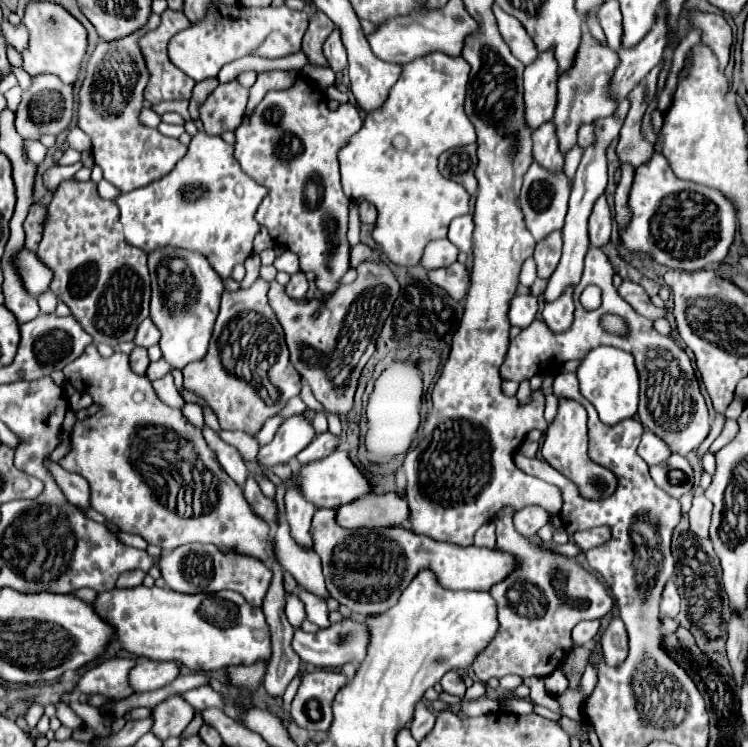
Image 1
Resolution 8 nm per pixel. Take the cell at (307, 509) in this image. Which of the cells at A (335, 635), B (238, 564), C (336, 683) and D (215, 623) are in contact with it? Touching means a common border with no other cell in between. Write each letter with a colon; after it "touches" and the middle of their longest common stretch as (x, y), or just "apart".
A: apart
B: apart
C: apart
D: apart

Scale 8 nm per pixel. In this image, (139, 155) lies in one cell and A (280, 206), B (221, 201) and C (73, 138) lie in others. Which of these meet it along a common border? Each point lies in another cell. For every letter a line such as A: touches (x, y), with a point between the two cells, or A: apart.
A: apart
B: touches (158, 178)
C: touches (86, 133)

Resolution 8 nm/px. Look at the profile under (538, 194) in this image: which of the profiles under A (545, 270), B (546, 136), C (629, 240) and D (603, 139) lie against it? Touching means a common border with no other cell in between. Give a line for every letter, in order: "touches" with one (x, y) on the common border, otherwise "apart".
A: touches (548, 234)
B: touches (544, 168)
C: apart
D: touches (568, 205)

